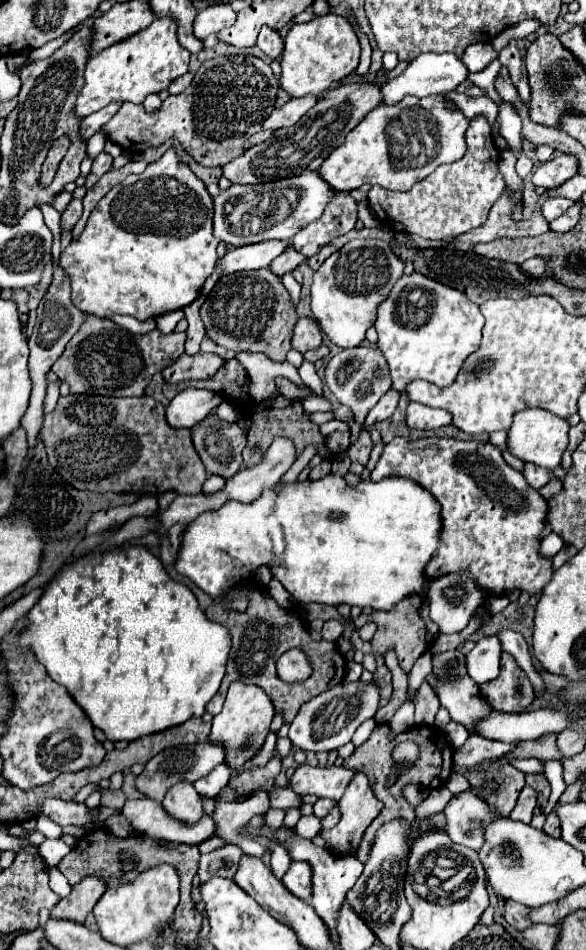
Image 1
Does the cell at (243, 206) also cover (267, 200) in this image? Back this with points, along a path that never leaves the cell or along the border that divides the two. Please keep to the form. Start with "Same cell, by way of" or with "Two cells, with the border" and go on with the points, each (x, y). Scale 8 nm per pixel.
Same cell, by way of (261, 209)

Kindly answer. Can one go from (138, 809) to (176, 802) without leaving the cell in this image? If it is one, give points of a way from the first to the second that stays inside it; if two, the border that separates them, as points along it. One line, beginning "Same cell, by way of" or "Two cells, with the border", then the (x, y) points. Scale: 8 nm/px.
Two cells, with the border (162, 803), (163, 808), (173, 818), (176, 818), (181, 822), (186, 822), (187, 824), (194, 824), (195, 822), (202, 820), (206, 815)

